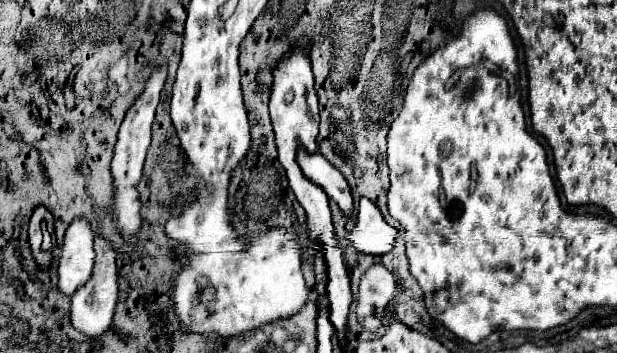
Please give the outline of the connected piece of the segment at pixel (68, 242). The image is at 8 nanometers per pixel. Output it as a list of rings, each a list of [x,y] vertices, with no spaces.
[[[75,219],[65,231],[59,255],[57,291],[63,297],[73,297],[79,285],[85,285],[93,269],[93,233],[85,219]]]

